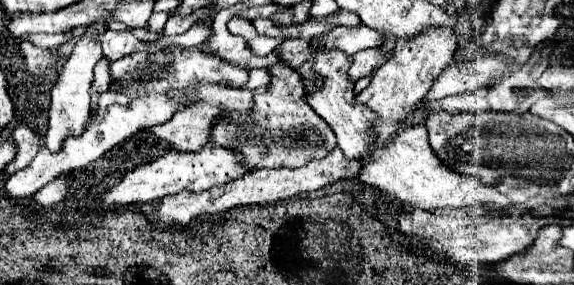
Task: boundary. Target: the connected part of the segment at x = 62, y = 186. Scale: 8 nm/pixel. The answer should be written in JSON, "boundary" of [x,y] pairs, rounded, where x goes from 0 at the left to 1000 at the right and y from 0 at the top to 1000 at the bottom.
{"boundary":[[[99,621],[92,642],[78,649],[71,670],[61,677],[61,712],[75,733],[89,733],[96,712],[110,705],[117,684],[117,621]]]}

